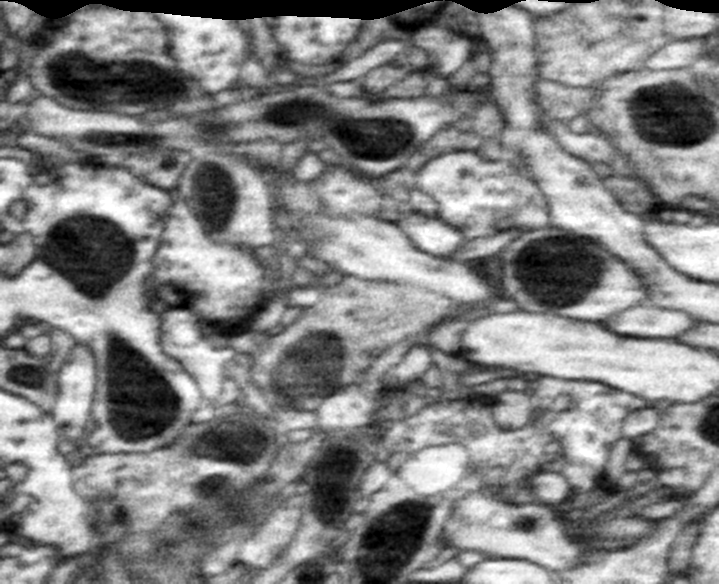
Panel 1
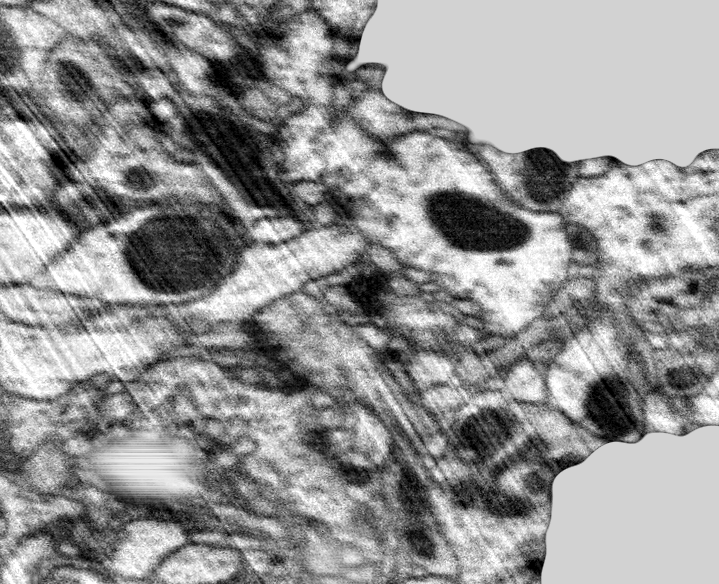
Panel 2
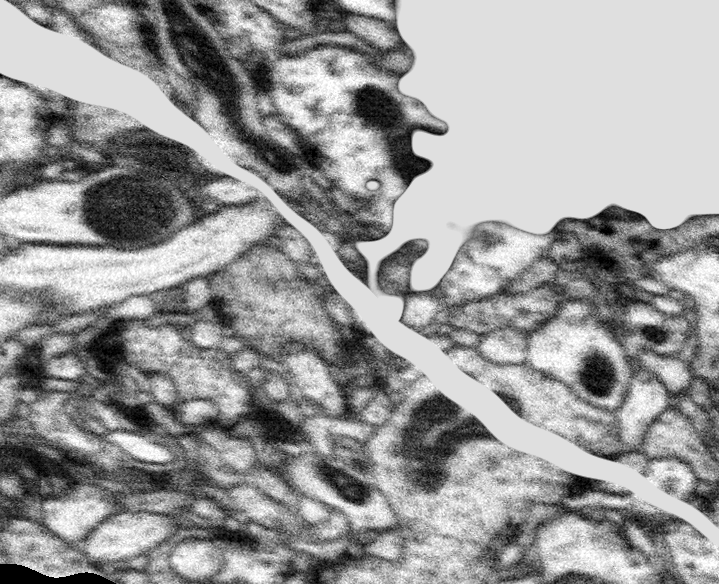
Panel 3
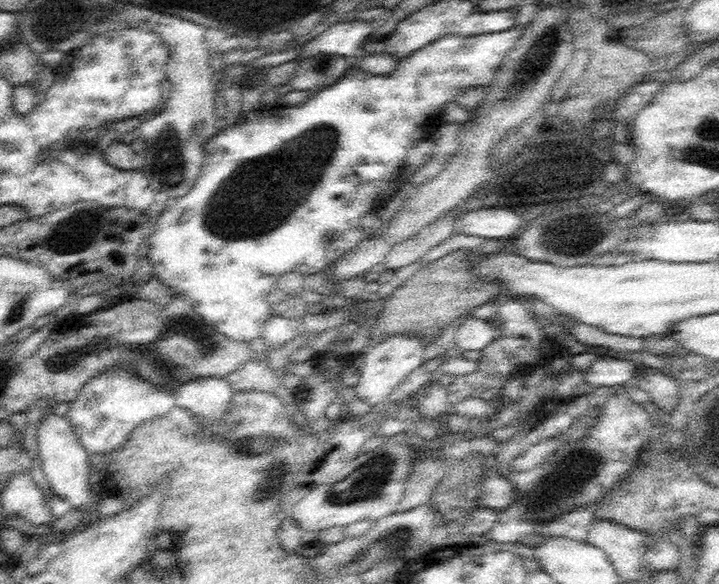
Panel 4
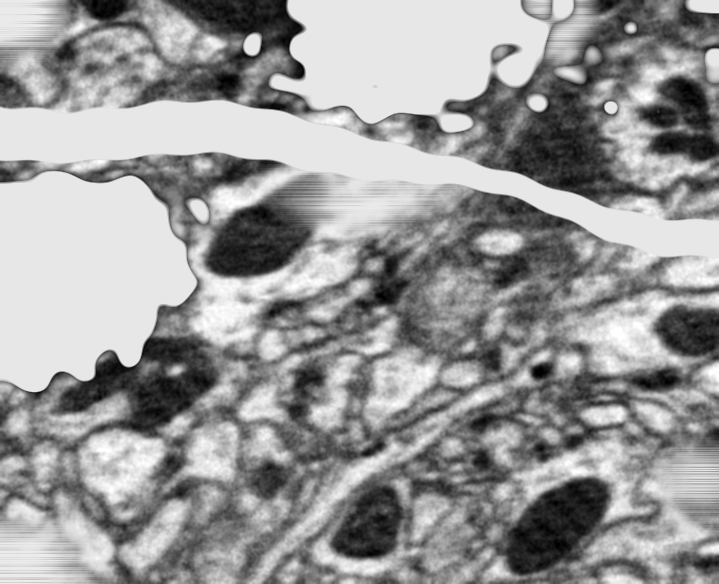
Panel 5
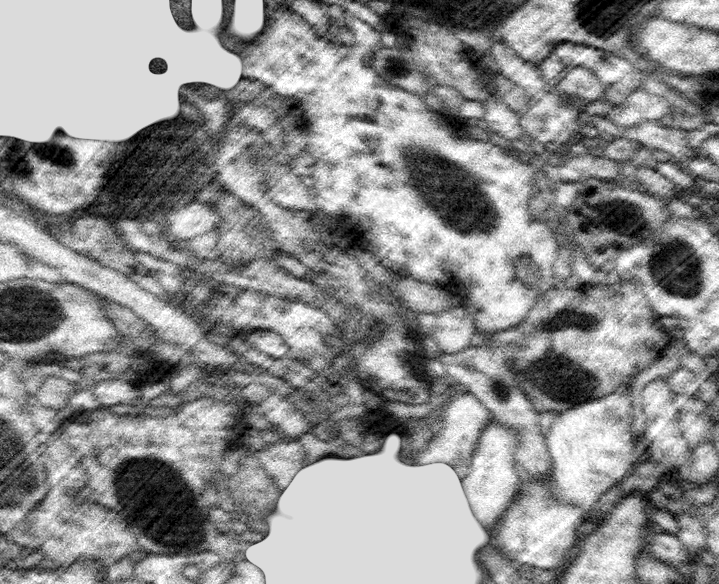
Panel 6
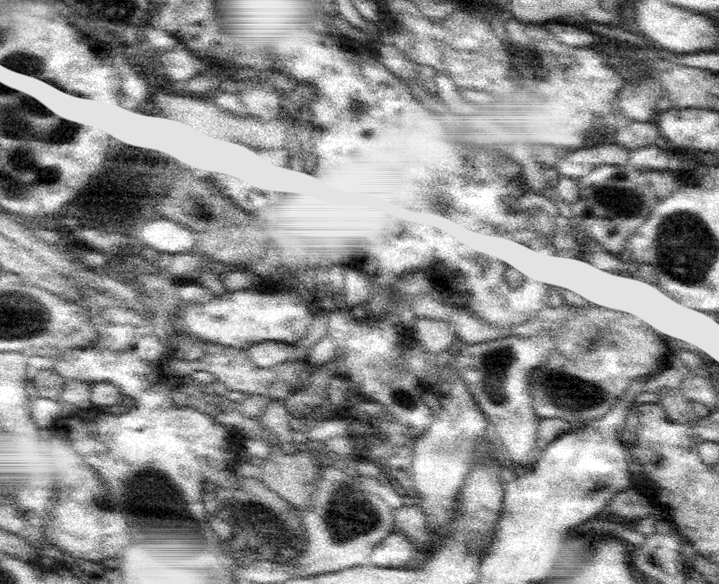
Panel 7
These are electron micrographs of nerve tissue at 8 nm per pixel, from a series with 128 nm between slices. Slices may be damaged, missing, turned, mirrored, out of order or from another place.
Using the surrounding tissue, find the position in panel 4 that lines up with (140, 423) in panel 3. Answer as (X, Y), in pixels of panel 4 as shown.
(540, 426)

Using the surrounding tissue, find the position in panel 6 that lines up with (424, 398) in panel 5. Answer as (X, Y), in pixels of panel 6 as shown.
(297, 370)

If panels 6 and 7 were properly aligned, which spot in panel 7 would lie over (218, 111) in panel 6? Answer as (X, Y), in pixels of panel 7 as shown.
(212, 103)

